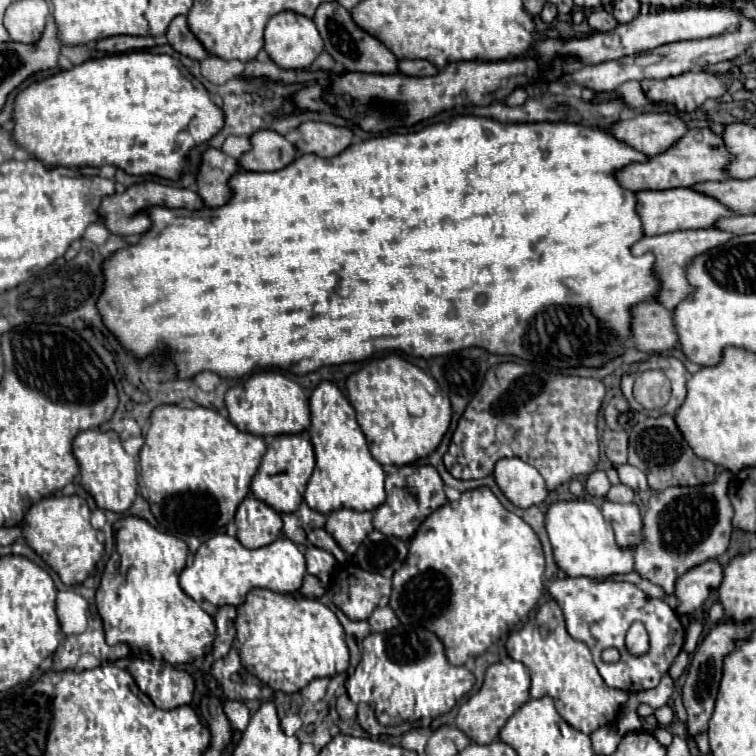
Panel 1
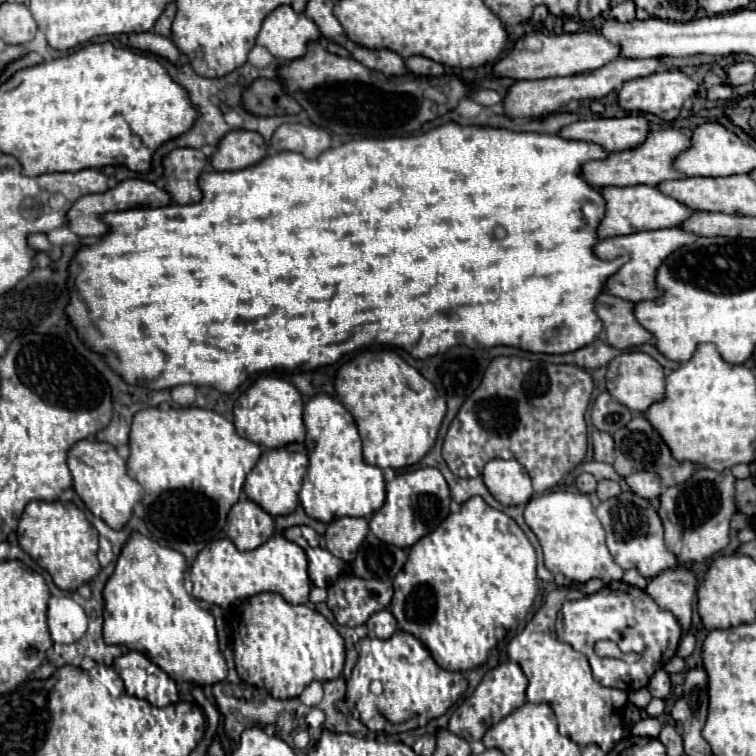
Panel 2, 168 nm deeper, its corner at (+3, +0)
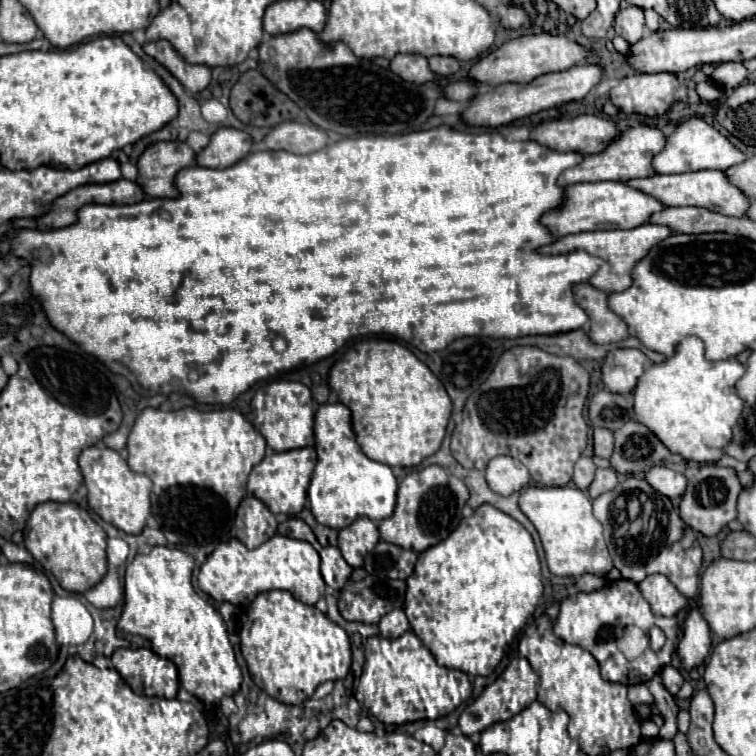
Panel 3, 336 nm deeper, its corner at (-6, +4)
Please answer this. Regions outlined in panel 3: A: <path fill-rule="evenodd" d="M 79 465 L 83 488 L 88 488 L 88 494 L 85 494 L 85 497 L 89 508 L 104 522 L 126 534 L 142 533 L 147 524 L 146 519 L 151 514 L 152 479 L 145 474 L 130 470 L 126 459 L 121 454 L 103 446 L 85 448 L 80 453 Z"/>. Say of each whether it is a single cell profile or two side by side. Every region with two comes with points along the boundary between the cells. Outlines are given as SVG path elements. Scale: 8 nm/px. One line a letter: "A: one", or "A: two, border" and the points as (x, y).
A: one

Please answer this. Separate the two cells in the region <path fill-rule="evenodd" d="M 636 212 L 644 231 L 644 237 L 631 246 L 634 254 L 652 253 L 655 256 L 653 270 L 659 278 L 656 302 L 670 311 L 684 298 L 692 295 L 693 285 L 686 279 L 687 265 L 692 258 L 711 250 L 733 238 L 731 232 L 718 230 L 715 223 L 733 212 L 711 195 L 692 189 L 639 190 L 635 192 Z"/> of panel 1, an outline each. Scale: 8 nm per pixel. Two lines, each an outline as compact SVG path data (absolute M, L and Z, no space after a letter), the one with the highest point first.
M668 189L668 190L639 190L635 192L637 204L636 212L640 215L640 221L645 236L667 234L678 230L702 229L715 227L720 218L728 217L733 212L727 206L711 195L700 194L692 189Z
M716 227L678 230L655 236L644 235L639 242L631 246L631 251L634 254L652 253L655 256L653 270L656 278L659 278L659 293L656 294L656 302L673 311L679 302L683 302L684 298L692 295L693 285L686 279L687 265L692 261L692 258L706 252L706 250L723 245L730 238L733 238L731 232L718 230Z

